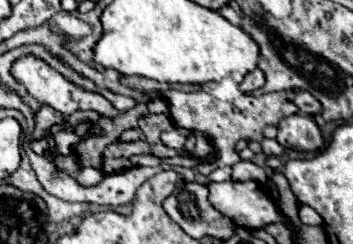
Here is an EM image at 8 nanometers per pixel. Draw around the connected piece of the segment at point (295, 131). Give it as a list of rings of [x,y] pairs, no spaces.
[[[290,115],[278,123],[276,141],[294,151],[318,151],[324,147],[322,133],[310,115]]]

